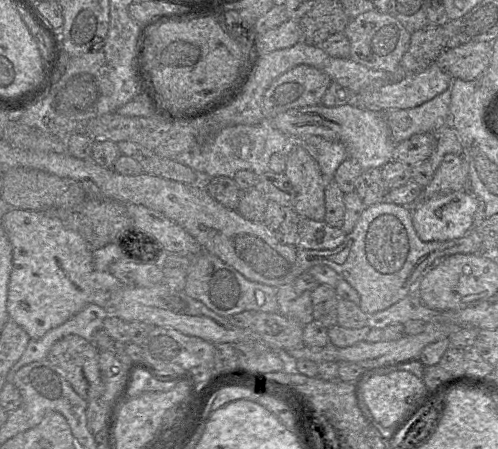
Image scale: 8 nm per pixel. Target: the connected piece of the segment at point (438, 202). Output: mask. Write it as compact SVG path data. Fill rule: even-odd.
M464 189L461 191L452 192L449 194L443 194L438 196L433 196L425 202L417 202L412 206L406 206L411 209L411 218L413 227L418 235L418 237L423 242L432 241L448 241L457 238L461 238L464 235L471 232L475 226L475 213L477 212L479 206L479 200L470 191Z

